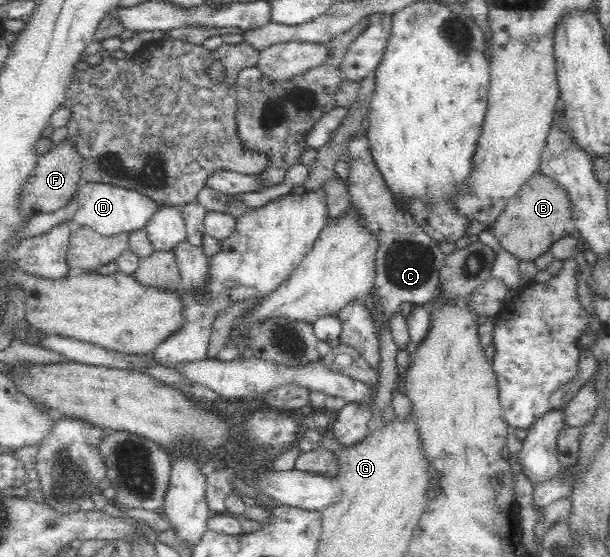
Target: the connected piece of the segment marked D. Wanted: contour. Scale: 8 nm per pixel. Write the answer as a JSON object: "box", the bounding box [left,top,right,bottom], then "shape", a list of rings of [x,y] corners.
{"box":[72,182,164,236],"shape":[[[85,182],[77,191],[78,210],[72,221],[75,226],[86,226],[103,236],[111,236],[124,232],[133,232],[145,227],[154,213],[160,211],[164,204],[156,204],[148,196],[126,189],[119,185]]]}

